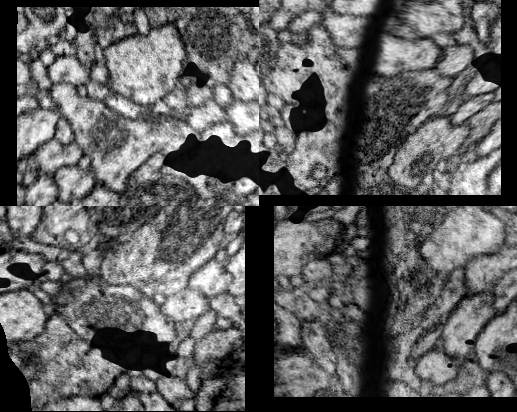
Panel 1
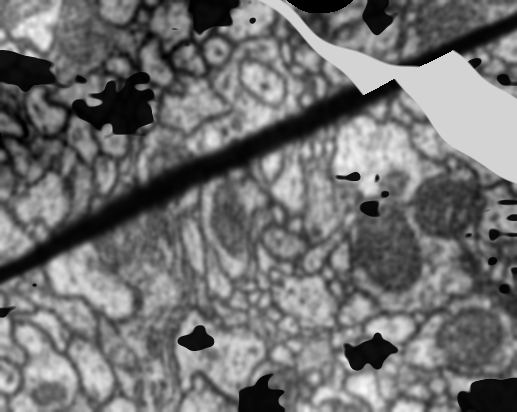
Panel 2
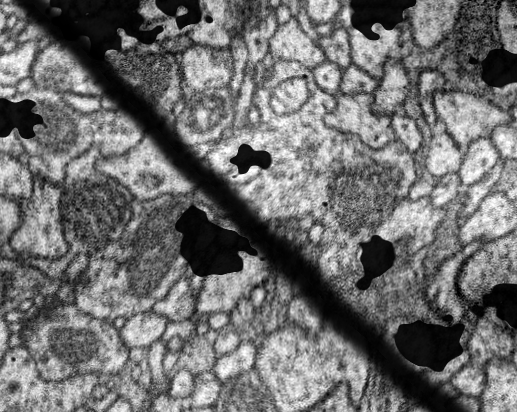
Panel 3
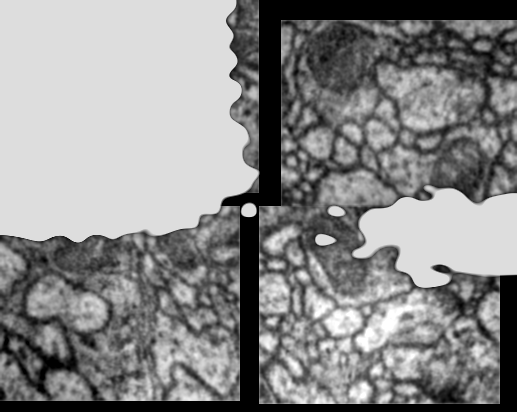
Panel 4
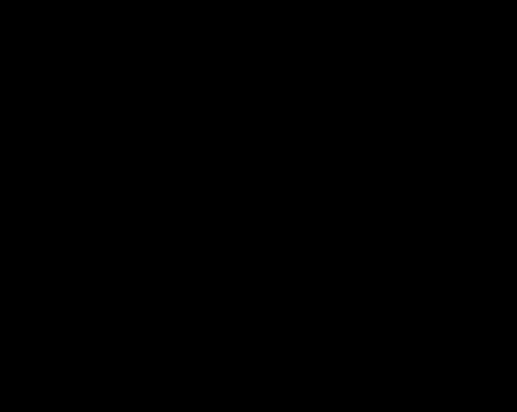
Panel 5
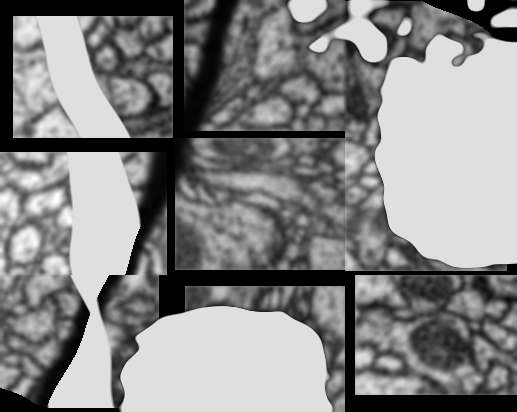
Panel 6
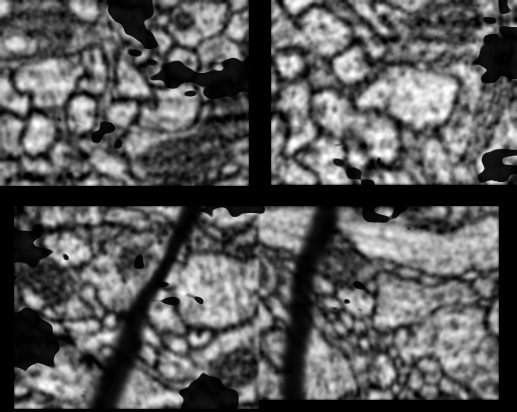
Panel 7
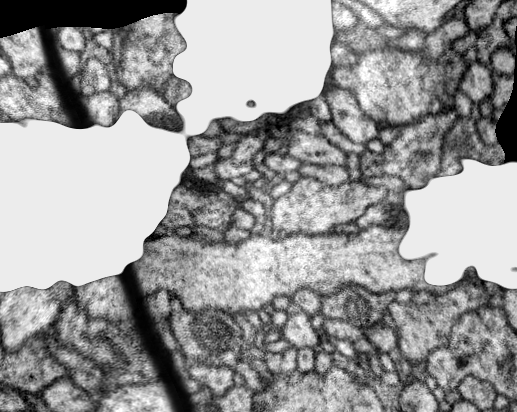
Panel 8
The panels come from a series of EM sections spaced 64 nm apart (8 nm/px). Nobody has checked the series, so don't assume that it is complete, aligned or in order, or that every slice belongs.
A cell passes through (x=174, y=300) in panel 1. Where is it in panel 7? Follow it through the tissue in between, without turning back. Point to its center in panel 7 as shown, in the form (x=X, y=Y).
(x=358, y=303)

